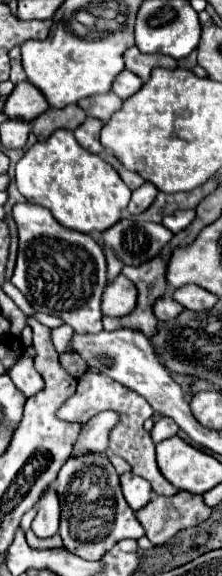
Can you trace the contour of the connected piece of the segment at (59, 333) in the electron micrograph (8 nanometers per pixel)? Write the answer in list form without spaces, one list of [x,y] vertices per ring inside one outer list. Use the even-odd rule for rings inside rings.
[[[67,324],[51,330],[51,338],[59,354],[70,351],[70,341],[74,330]]]

